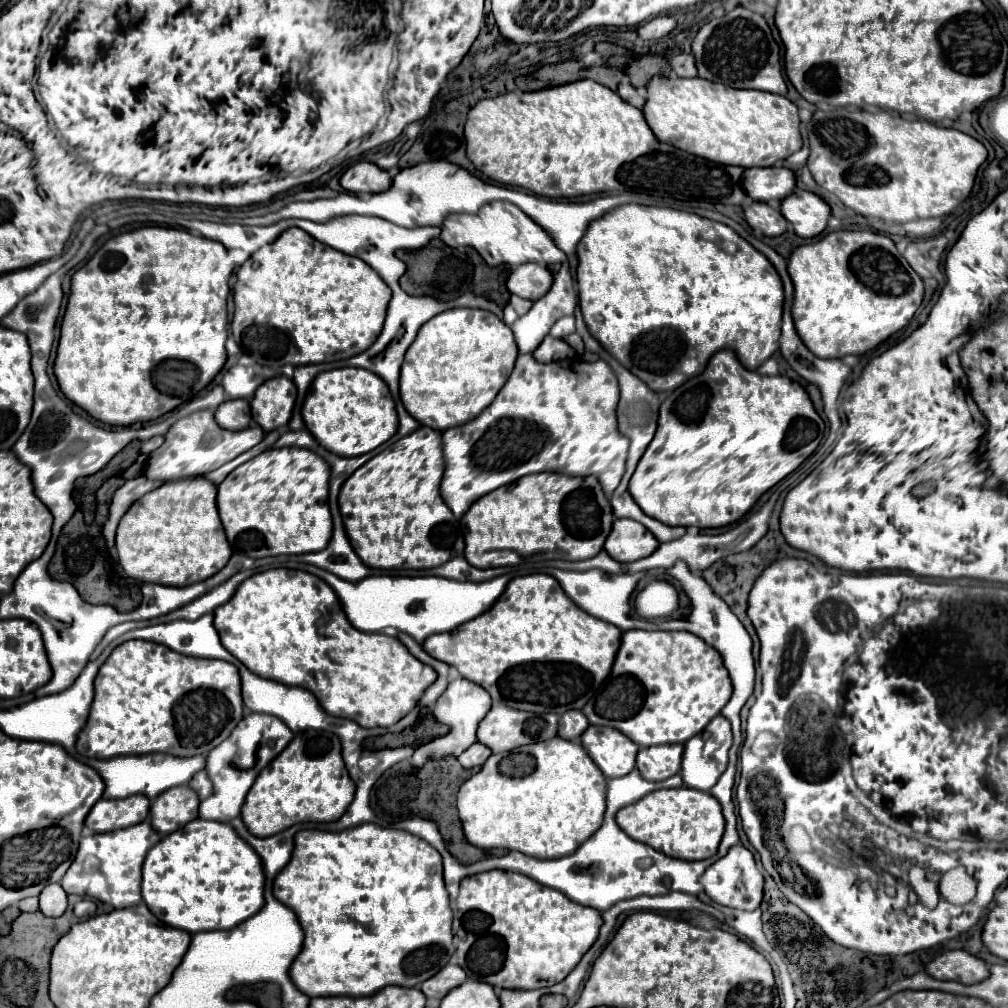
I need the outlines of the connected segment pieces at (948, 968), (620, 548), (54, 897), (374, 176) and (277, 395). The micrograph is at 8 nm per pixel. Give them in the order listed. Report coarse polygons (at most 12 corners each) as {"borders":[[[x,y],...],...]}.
{"borders":[[[949,950],[925,972],[937,980],[977,984],[989,964],[965,950]],[[617,518],[605,542],[617,562],[635,562],[659,542],[629,518]],[[49,884],[39,894],[39,910],[59,918],[67,910],[61,884]],[[357,162],[341,176],[349,192],[379,194],[391,176],[371,162]],[[275,376],[251,400],[253,420],[265,432],[287,426],[297,388]]]}

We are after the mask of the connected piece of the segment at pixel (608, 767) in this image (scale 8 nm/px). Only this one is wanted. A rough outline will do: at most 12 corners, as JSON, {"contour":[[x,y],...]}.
{"contour":[[589,726],[583,748],[607,778],[635,768],[639,746],[615,728]]}

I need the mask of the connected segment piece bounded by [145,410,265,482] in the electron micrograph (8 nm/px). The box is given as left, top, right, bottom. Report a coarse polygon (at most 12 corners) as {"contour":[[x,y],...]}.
{"contour":[[209,410],[177,420],[149,454],[149,480],[211,472],[263,440]]}

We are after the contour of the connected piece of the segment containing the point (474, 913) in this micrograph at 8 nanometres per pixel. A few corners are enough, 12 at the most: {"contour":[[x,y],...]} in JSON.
{"contour":[[507,870],[467,876],[455,926],[495,988],[561,982],[595,908]]}

